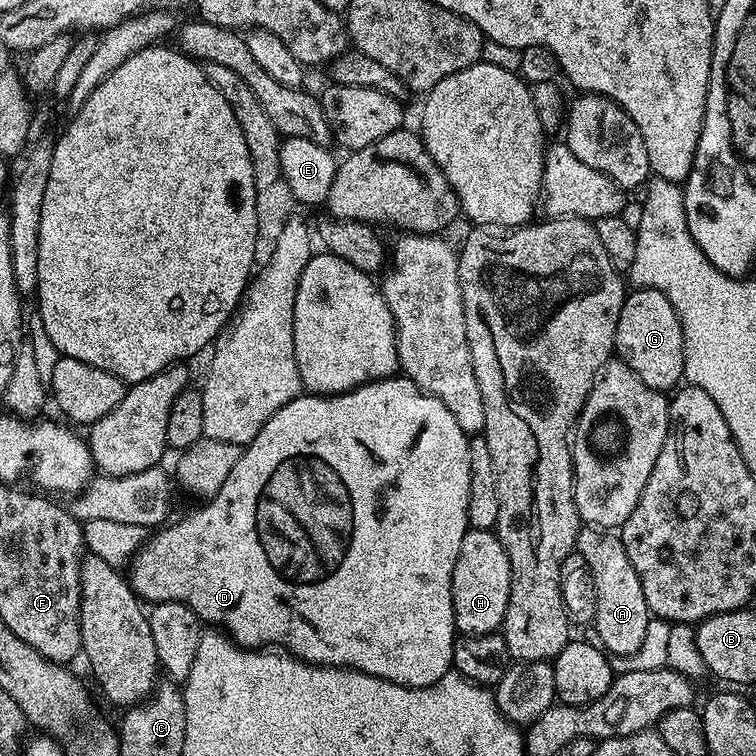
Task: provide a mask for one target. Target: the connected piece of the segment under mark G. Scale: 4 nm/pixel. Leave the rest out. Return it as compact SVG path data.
M636 288L625 295L614 333L614 352L654 390L668 394L684 380L684 335L666 294L653 288Z

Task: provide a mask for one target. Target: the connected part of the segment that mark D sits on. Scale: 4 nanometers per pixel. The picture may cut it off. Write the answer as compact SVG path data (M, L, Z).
M403 374L387 376L384 380L375 380L369 384L358 386L349 392L339 392L337 396L313 396L311 394L301 394L293 398L290 402L286 402L286 406L282 406L282 410L278 410L278 414L274 414L274 418L270 418L270 422L266 422L266 426L262 426L262 430L258 430L258 438L254 438L243 449L240 459L234 463L234 468L230 472L230 476L226 478L226 482L222 483L222 488L218 490L216 496L212 497L197 512L192 512L189 516L181 518L177 524L169 523L167 526L161 527L159 531L151 537L154 546L149 546L147 542L140 547L140 551L132 557L130 561L130 569L132 568L132 576L130 572L130 583L137 596L144 602L159 602L161 600L177 600L186 606L190 606L190 610L194 610L194 614L199 616L201 621L210 623L212 626L219 626L227 635L242 648L250 648L253 650L263 649L265 646L279 646L281 649L287 650L291 655L305 660L307 664L322 664L333 668L357 668L359 672L365 672L371 676L377 676L383 680L389 680L395 684L401 684L407 688L425 688L434 682L438 682L438 678L449 675L452 668L452 646L458 639L456 623L454 622L454 606L452 605L452 575L454 574L454 566L458 558L458 550L462 546L462 538L468 533L468 503L470 502L470 458L468 457L468 441L469 433L461 432L460 427L450 414L450 410L446 410L446 406L442 406L442 402L438 398L434 398L429 392L423 392L414 381L408 379Z

